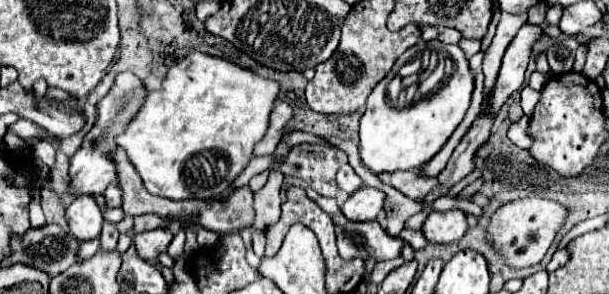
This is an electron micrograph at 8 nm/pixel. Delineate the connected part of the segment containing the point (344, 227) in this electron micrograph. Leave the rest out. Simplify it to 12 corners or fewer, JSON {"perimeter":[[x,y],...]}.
{"perimeter":[[306,187],[336,225],[344,259],[400,255],[402,239],[390,237],[378,221],[348,223],[332,197]]}

